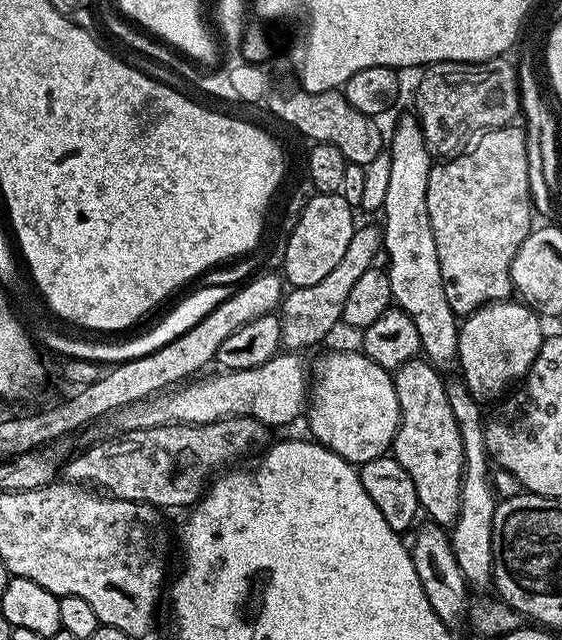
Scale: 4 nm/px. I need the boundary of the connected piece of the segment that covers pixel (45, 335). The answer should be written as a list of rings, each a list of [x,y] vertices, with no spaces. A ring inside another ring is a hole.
[[[198,286],[199,289],[187,297],[183,298],[159,323],[155,324],[149,331],[145,331],[127,341],[111,342],[111,341],[89,341],[87,339],[77,339],[69,335],[60,335],[57,331],[45,331],[41,335],[40,346],[46,347],[49,351],[54,351],[54,356],[91,360],[96,363],[104,363],[106,365],[116,365],[127,360],[134,360],[135,357],[146,356],[147,353],[153,353],[157,349],[161,349],[163,345],[170,344],[175,338],[182,336],[187,330],[194,328],[195,325],[207,317],[233,295],[234,286]]]

